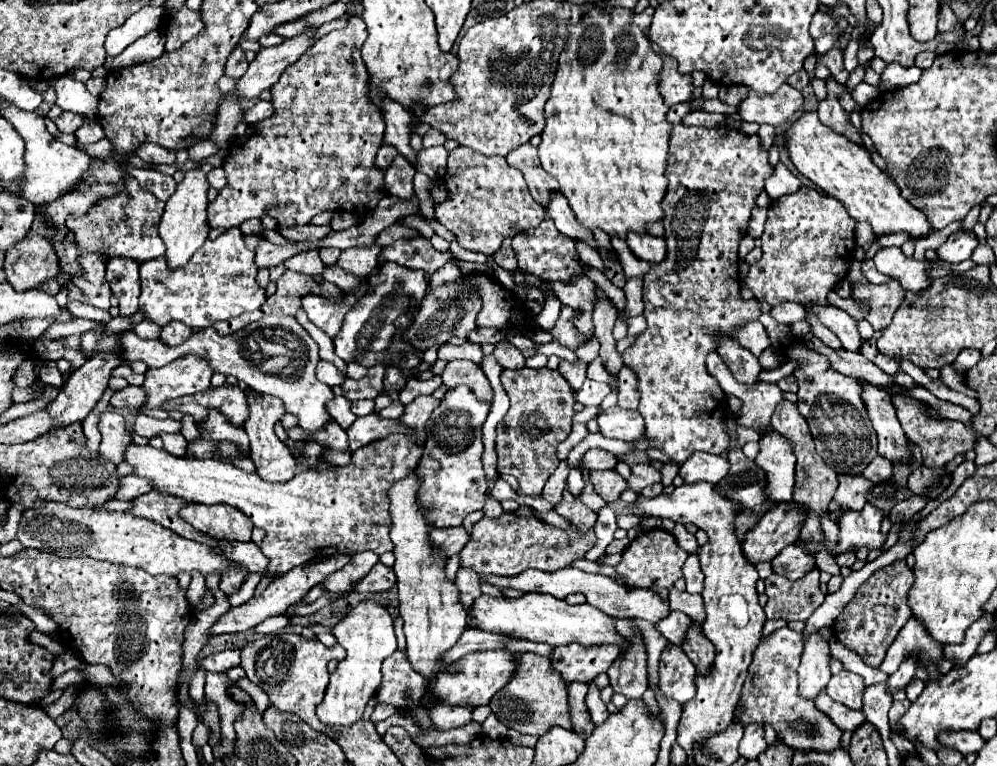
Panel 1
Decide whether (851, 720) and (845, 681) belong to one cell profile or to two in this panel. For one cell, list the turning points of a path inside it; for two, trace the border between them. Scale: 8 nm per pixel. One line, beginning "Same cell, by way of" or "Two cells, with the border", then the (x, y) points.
Two cells, with the border (826, 688), (828, 696), (831, 697), (833, 701), (836, 701), (841, 705), (845, 705), (845, 707), (848, 707), (849, 709), (860, 710)

